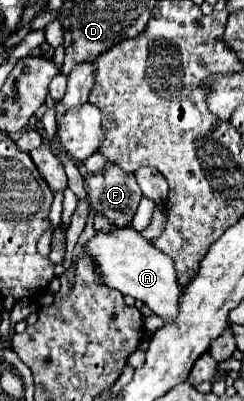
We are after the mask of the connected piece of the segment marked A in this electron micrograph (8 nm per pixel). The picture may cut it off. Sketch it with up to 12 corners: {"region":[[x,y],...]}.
{"region":[[133,228],[85,244],[101,284],[177,316],[173,262]]}

